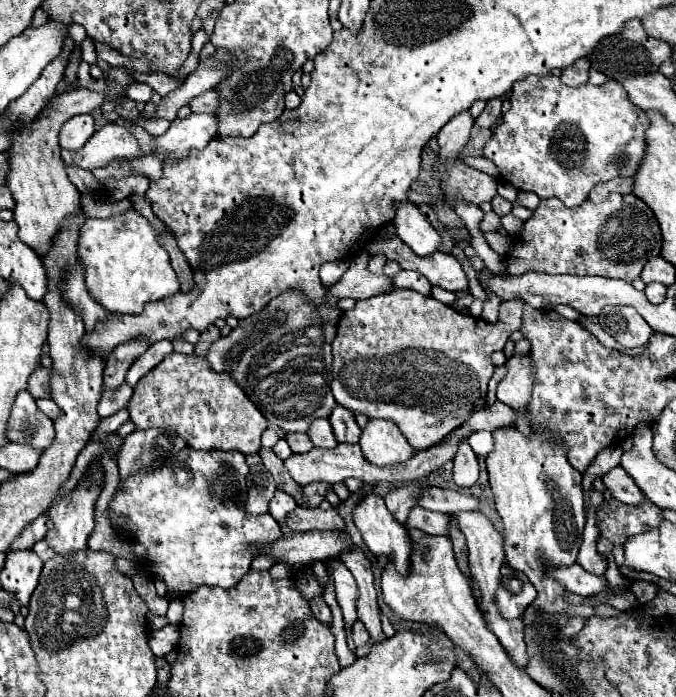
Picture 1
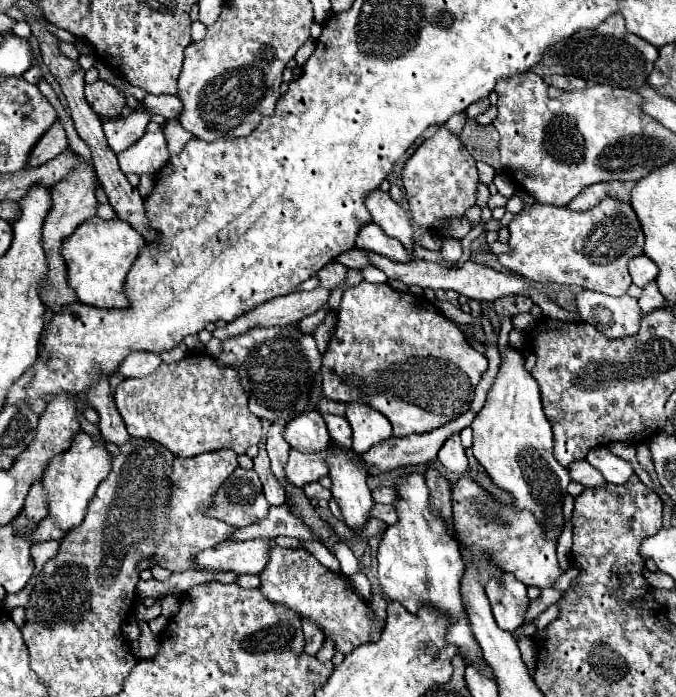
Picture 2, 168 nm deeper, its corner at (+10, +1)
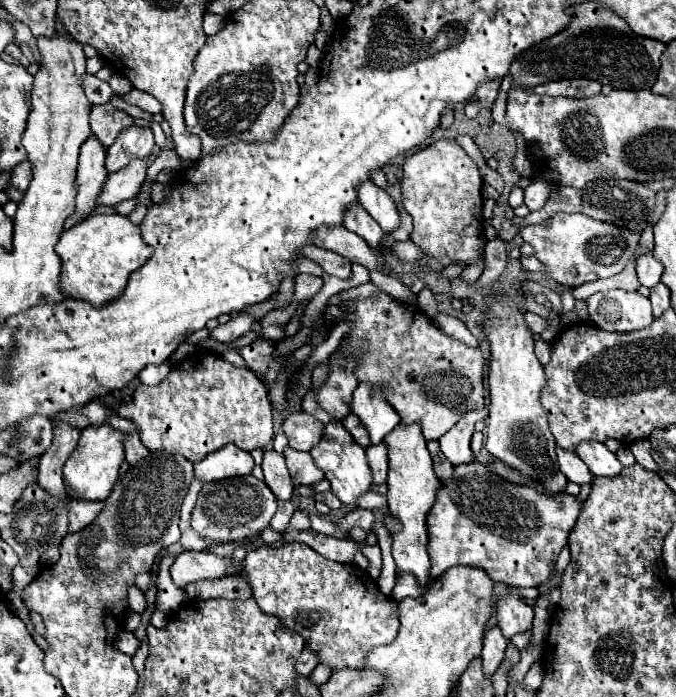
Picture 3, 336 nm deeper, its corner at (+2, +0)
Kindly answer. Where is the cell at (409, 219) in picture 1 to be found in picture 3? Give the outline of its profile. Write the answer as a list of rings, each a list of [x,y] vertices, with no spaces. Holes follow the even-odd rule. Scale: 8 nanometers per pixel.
[[[363,181],[355,187],[359,205],[385,229],[385,233],[391,233],[399,227],[399,213],[389,197],[389,193],[381,187],[377,187],[373,181]]]

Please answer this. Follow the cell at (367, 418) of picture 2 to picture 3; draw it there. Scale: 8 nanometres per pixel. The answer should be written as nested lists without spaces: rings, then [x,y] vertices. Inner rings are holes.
[[[359,383],[355,393],[353,393],[353,403],[351,411],[363,421],[363,425],[369,431],[371,443],[377,445],[383,441],[387,433],[391,433],[399,425],[399,413],[393,411],[393,407],[385,401],[381,389],[369,385],[369,383]]]

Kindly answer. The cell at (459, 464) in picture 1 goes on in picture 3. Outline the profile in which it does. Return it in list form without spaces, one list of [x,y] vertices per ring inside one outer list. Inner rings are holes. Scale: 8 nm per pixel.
[[[487,409],[481,411],[473,411],[473,413],[465,413],[465,417],[461,417],[461,421],[457,421],[457,425],[453,429],[449,429],[441,439],[441,453],[453,463],[453,465],[461,465],[461,463],[469,463],[473,459],[473,453],[469,449],[469,441],[473,435],[473,425],[479,419],[487,417]]]

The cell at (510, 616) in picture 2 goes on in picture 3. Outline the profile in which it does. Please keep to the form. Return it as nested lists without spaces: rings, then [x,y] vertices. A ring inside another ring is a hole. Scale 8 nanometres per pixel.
[[[505,589],[503,599],[497,603],[497,625],[501,627],[503,635],[511,639],[517,633],[529,631],[533,621],[533,607],[529,607],[519,595],[509,593]]]

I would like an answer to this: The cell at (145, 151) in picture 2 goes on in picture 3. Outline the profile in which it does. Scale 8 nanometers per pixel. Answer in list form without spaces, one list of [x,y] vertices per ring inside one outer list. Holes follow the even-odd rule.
[[[145,159],[131,161],[125,169],[111,173],[105,179],[105,185],[101,189],[101,195],[97,197],[97,203],[111,207],[111,205],[117,205],[119,201],[135,199],[135,195],[139,193],[141,185],[145,181],[145,173],[147,173]]]

